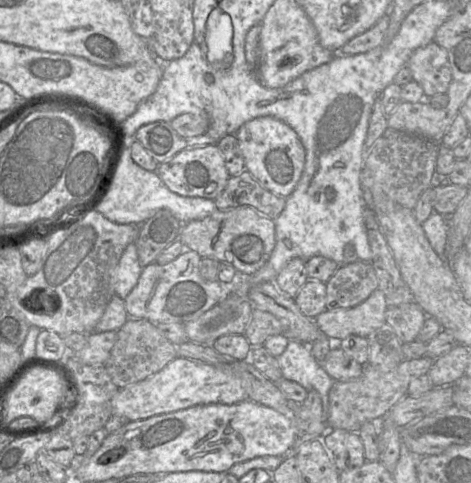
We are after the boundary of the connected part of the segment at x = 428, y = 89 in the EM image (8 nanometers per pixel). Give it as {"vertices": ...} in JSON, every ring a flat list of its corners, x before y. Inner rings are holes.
{"vertices":[[435,41,416,49,407,62,413,80,420,84,426,99,445,94,452,81,447,51]]}

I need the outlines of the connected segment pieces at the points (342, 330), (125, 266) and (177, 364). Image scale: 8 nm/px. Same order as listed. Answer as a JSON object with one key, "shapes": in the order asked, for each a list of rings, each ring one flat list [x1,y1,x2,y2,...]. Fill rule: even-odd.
{"shapes":[[[376,289,359,305,353,308,325,310,320,313,314,322,321,333,332,341,341,341,350,335,368,337,374,330,386,323,387,303,383,292]],[[132,242,125,248,116,268,115,294,124,300,136,286,142,269,136,243]],[[177,356,159,372,119,388,112,399,112,414,136,421,196,405,234,404,245,399,248,399,246,391,240,379,232,373,212,364]]]}

